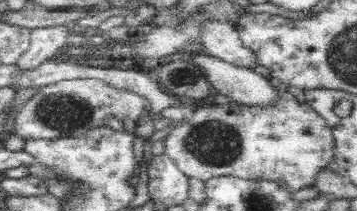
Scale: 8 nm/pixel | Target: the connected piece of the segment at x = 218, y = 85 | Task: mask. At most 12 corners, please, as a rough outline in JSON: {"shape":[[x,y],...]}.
{"shape":[[208,54],[196,62],[233,103],[272,107],[281,91],[253,69]]}

